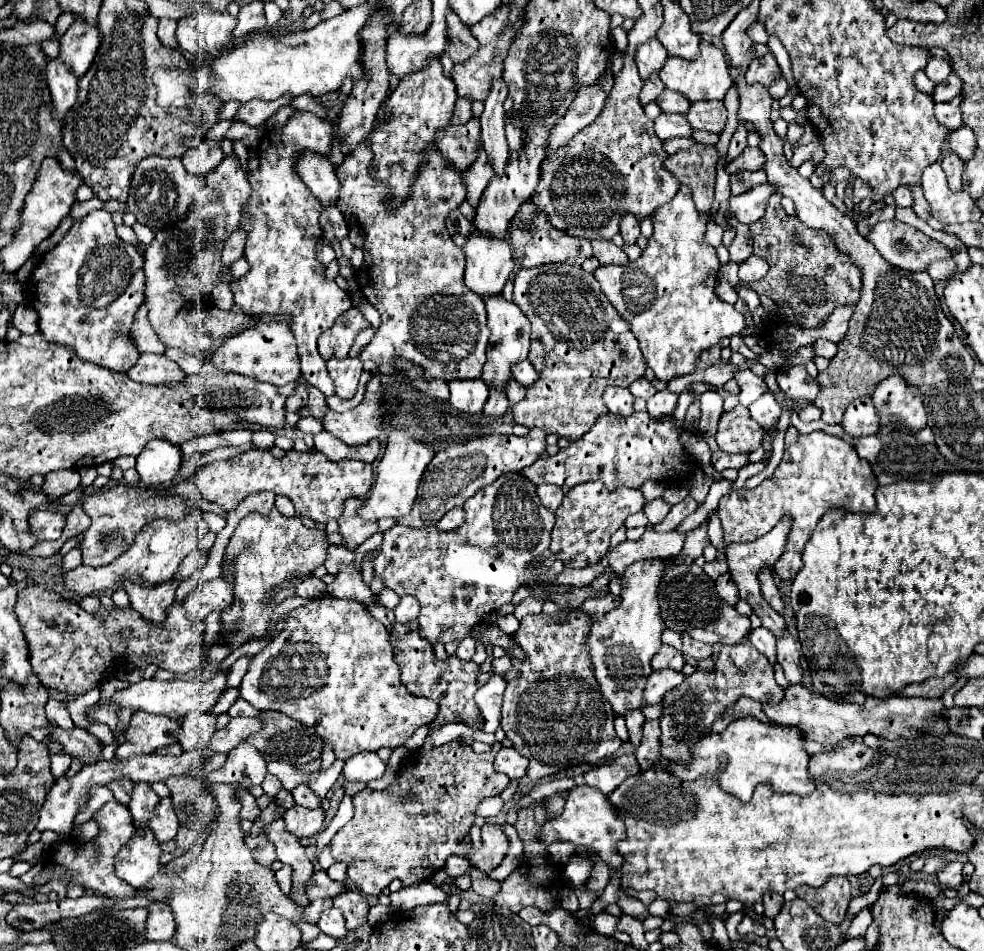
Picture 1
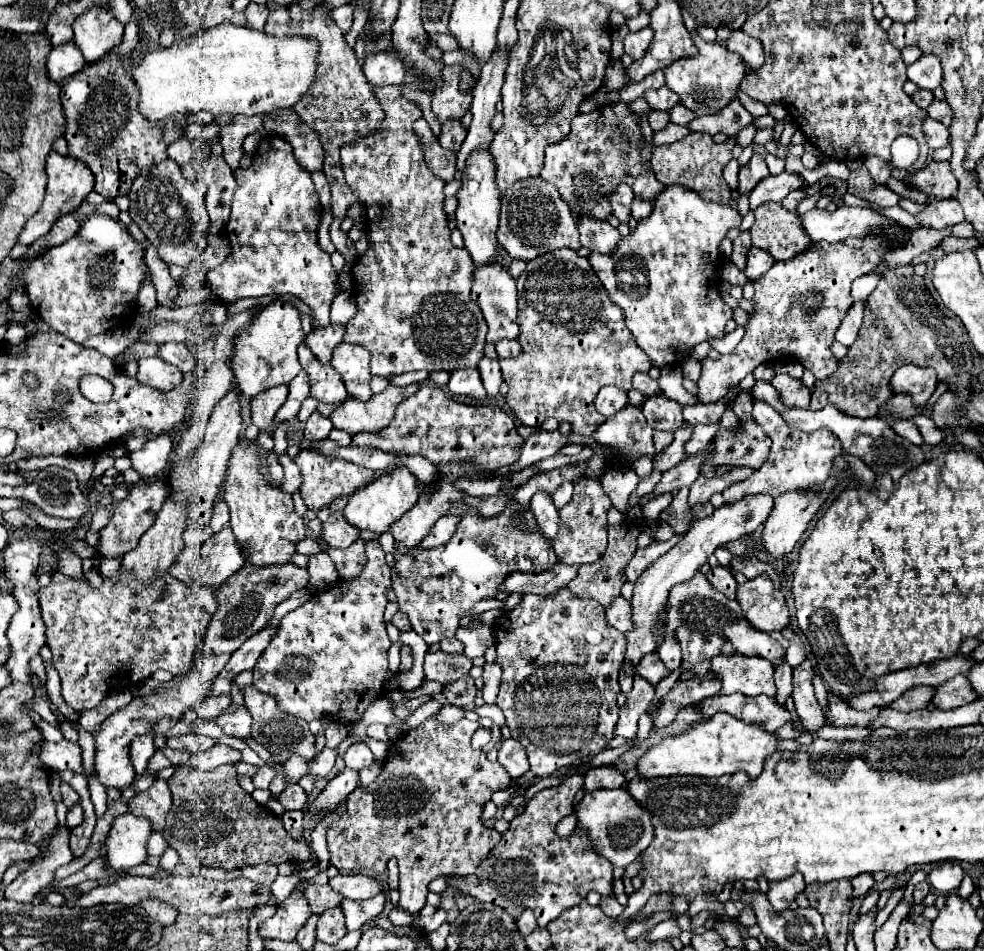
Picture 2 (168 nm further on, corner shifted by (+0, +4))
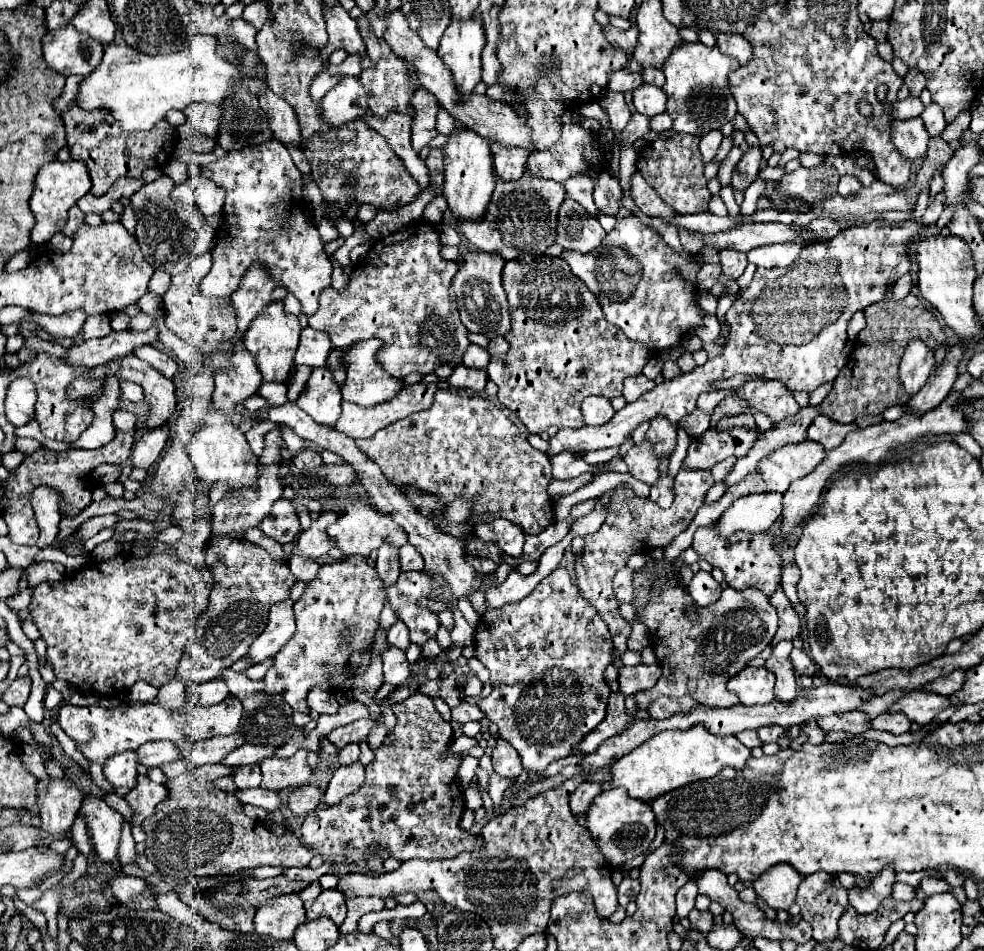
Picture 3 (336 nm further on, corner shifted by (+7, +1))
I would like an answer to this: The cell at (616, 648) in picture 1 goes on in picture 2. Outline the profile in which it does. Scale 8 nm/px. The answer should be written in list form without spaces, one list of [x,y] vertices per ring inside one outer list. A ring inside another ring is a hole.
[[[756,494],[756,496],[746,496],[744,500],[738,500],[734,504],[724,504],[722,508],[714,510],[712,516],[698,520],[692,524],[692,528],[686,532],[686,536],[664,556],[660,556],[648,570],[642,572],[642,576],[636,582],[634,588],[634,596],[632,596],[632,620],[636,624],[636,630],[626,634],[628,640],[628,648],[626,648],[626,660],[636,666],[640,662],[642,656],[654,652],[656,648],[656,638],[654,638],[654,630],[660,624],[658,620],[658,612],[662,610],[668,592],[672,586],[676,586],[676,582],[686,582],[690,580],[698,568],[706,562],[706,558],[710,554],[714,554],[714,550],[726,542],[738,540],[740,536],[752,534],[760,524],[766,522],[768,514],[774,508],[774,498],[768,494]]]

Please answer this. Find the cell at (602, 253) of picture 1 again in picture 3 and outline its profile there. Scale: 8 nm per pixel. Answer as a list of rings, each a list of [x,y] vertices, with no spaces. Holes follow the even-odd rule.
[[[567,197],[559,209],[559,225],[557,225],[557,245],[569,251],[589,253],[601,247],[605,239],[605,231],[597,219],[589,217],[581,207],[577,209],[577,201]]]

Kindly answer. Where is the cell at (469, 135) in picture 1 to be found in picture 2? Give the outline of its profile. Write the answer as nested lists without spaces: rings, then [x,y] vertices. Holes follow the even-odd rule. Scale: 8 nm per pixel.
[[[424,118],[416,120],[414,124],[414,132],[420,140],[420,146],[424,148],[424,162],[428,164],[430,172],[434,176],[438,176],[440,180],[454,180],[454,172],[456,172],[456,154],[452,150],[444,150],[438,140],[434,138],[428,122]]]

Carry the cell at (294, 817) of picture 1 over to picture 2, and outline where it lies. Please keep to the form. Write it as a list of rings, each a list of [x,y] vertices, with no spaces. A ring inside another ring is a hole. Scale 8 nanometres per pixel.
[[[344,768],[336,778],[332,778],[328,782],[328,786],[324,788],[324,792],[316,798],[316,802],[312,804],[314,810],[320,812],[328,812],[334,810],[342,800],[348,798],[348,794],[352,794],[358,788],[358,772],[352,768]]]

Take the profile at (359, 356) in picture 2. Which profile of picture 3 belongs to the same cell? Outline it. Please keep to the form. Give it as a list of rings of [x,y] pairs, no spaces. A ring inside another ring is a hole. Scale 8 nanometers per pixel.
[[[367,339],[367,341],[357,341],[353,343],[349,349],[343,351],[343,363],[345,363],[345,383],[341,385],[341,395],[345,401],[357,403],[361,407],[373,407],[383,403],[385,399],[391,399],[401,387],[401,379],[395,379],[391,375],[387,375],[381,369],[381,363],[375,359],[375,351],[381,347],[383,343],[379,339]]]

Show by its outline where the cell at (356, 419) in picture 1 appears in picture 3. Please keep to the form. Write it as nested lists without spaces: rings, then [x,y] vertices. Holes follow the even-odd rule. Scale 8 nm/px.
[[[425,383],[405,385],[393,399],[389,399],[385,403],[379,403],[375,407],[369,407],[369,409],[359,407],[359,405],[353,405],[349,401],[343,401],[341,403],[343,413],[341,413],[339,421],[335,423],[335,429],[341,431],[341,433],[345,433],[345,435],[349,435],[349,437],[353,437],[353,439],[369,439],[379,429],[383,429],[383,427],[387,427],[387,425],[391,425],[391,423],[395,423],[395,421],[399,421],[399,419],[403,419],[403,417],[407,417],[411,413],[417,413],[417,411],[427,409],[431,405],[431,399],[433,399],[433,393],[435,391],[437,391],[437,387],[433,383],[431,385],[425,385]]]

